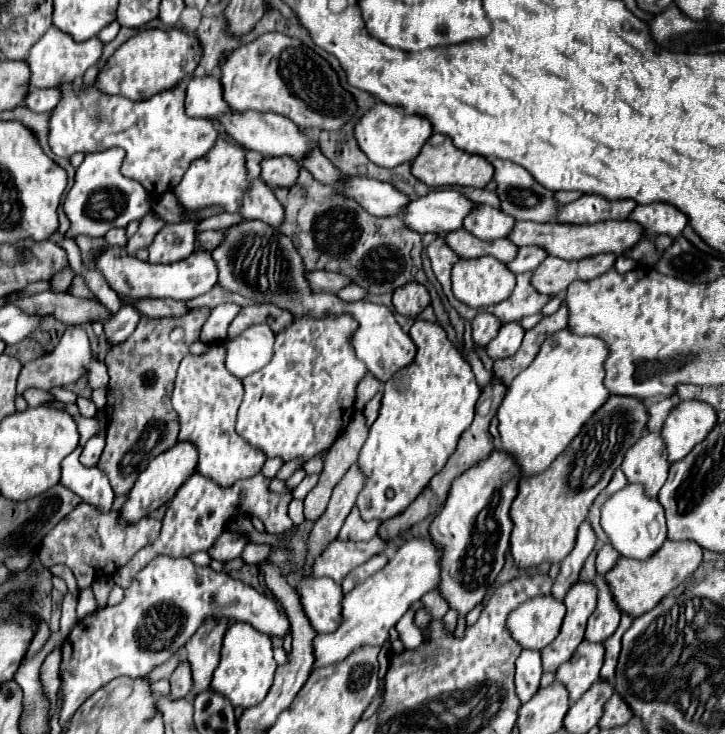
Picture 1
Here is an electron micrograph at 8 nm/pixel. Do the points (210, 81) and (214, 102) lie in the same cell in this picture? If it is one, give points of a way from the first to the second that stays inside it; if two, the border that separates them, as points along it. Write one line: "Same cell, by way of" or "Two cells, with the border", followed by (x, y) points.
Same cell, by way of (213, 92)

